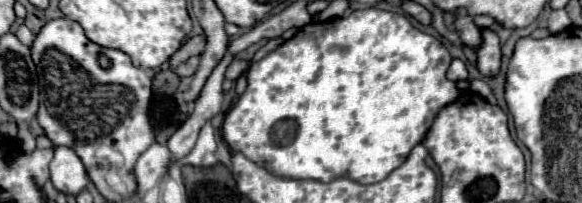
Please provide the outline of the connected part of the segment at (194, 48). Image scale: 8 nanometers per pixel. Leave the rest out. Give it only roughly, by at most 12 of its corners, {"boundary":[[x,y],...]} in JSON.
{"boundary":[[204,35],[192,37],[170,57],[180,65],[188,57],[200,55],[206,47]]}

